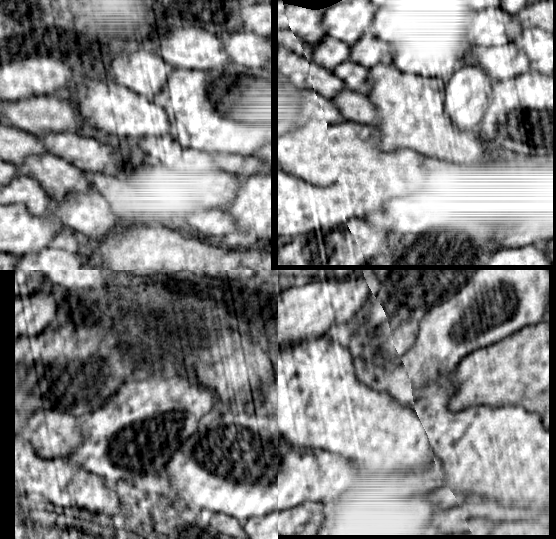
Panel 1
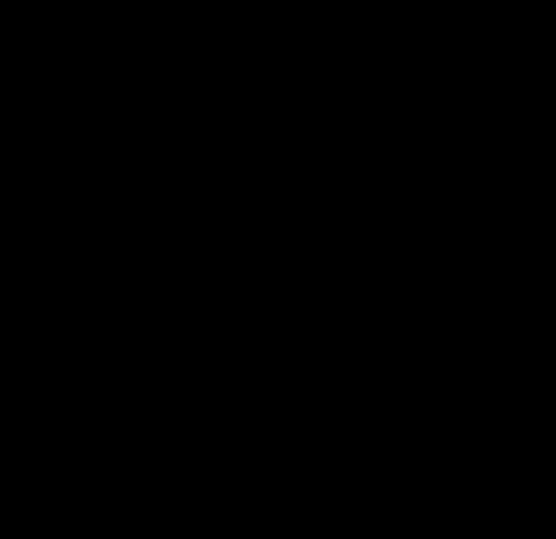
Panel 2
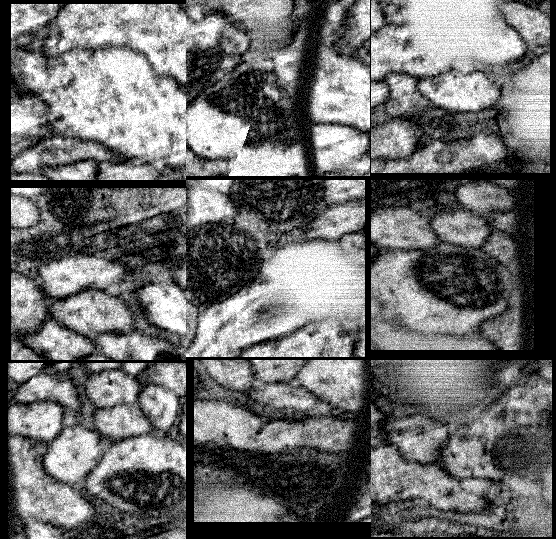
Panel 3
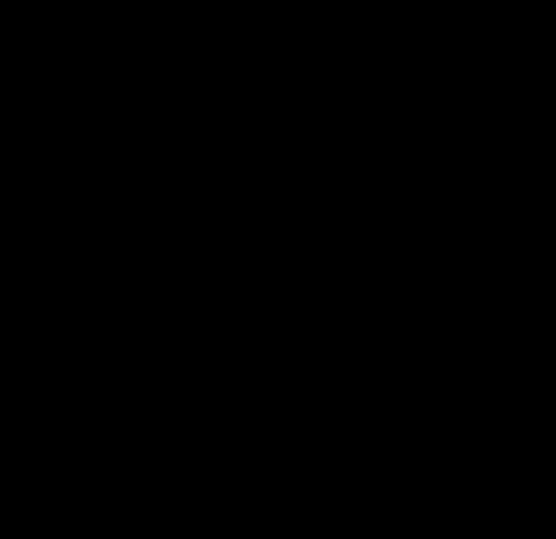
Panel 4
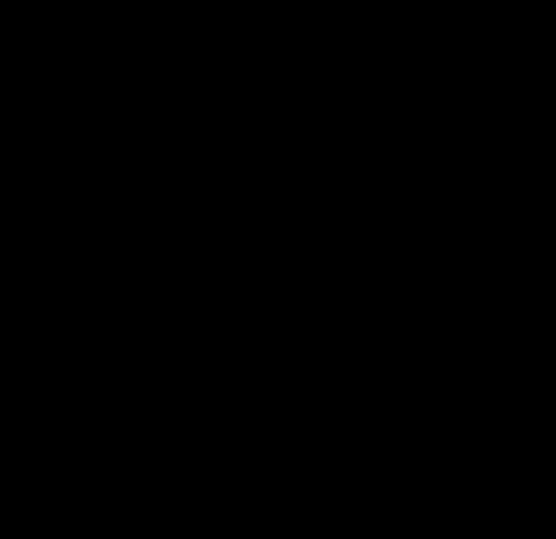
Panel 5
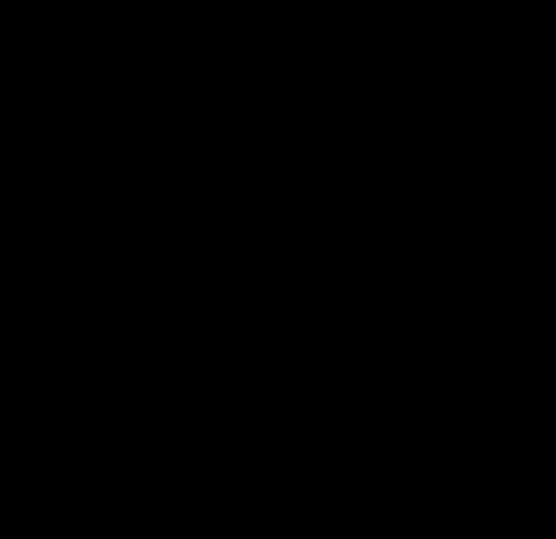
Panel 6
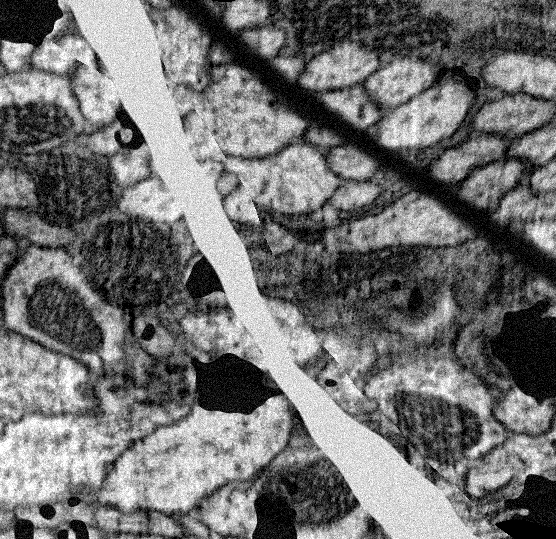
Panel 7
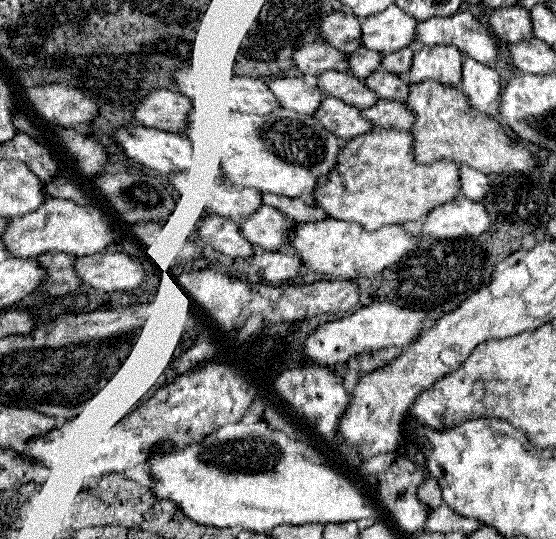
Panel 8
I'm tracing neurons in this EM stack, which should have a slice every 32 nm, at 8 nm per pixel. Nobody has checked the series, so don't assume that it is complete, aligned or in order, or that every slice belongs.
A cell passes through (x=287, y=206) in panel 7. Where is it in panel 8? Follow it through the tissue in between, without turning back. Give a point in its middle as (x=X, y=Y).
(x=338, y=248)

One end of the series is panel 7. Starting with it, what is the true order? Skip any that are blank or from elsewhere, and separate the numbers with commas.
7, 1, 3, 8

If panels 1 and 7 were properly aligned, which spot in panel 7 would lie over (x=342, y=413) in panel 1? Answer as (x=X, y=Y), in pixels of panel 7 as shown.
(x=206, y=447)

